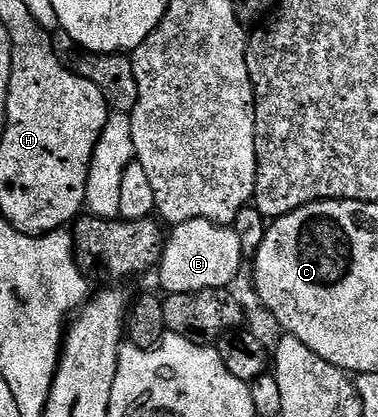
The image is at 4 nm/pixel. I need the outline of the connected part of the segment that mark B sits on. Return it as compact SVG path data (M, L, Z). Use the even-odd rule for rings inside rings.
M190 220L174 225L166 237L157 274L164 293L196 292L214 288L230 289L243 264L243 240L234 227L208 220Z

